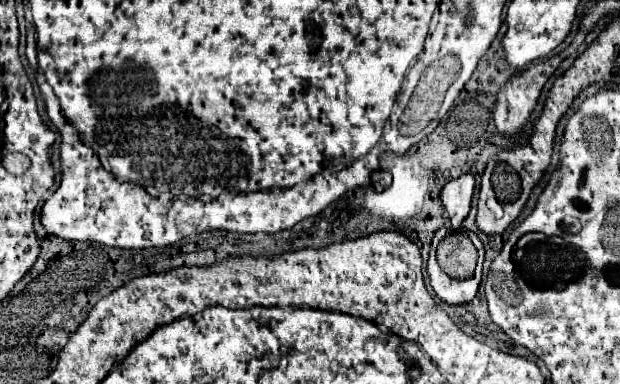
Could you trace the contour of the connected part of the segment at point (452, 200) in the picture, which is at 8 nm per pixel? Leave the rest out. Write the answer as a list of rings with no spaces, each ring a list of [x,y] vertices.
[[[471,172],[447,182],[445,188],[441,190],[441,202],[445,206],[453,230],[457,230],[465,220],[465,216],[469,214],[473,190],[475,190],[475,176]]]

